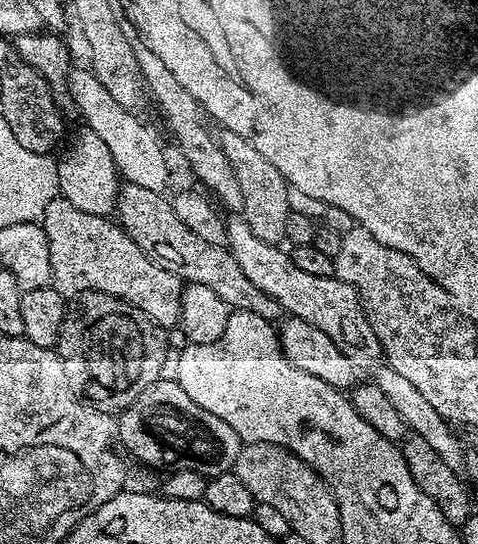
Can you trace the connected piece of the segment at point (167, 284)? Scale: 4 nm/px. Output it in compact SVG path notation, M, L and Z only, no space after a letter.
M57 196L49 208L45 208L41 225L49 240L51 280L55 291L64 299L70 300L86 290L105 292L133 304L159 326L179 326L185 287L183 279L155 265L145 252L141 252L141 248L137 248L118 221L90 215L75 208L69 200Z

